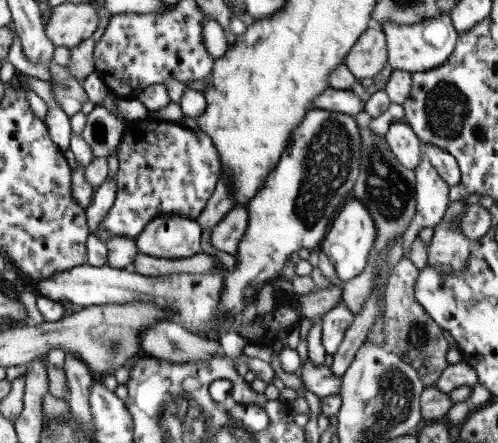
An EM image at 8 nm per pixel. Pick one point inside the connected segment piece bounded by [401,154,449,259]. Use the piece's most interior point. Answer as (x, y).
(430, 189)

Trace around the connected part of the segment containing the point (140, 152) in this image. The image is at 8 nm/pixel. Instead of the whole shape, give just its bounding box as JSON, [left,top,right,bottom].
[93,117,220,239]

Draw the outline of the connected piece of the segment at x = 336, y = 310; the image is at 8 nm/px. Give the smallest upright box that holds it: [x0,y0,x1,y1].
[318,298,352,354]

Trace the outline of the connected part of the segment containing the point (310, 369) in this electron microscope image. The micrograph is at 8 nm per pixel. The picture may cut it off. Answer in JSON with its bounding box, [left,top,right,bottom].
[297,359,340,397]

